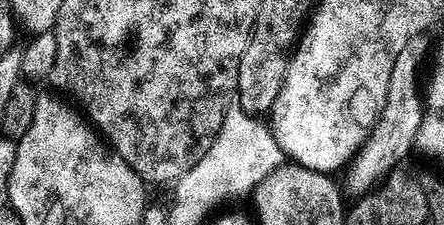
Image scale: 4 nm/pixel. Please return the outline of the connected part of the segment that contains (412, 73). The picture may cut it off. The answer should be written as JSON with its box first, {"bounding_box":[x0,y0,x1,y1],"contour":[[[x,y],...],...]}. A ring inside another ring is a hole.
{"bounding_box":[344,41,426,197],"contour":[[[422,41],[400,49],[400,57],[396,57],[396,65],[392,65],[392,77],[388,77],[388,97],[384,101],[384,109],[370,131],[370,135],[364,141],[364,145],[345,168],[344,191],[347,196],[361,197],[367,191],[374,190],[377,184],[397,168],[394,166],[410,150],[412,152],[415,150],[420,121],[424,114],[424,99],[420,92],[420,83],[418,87],[418,62],[421,61],[425,51],[426,47]]]}

